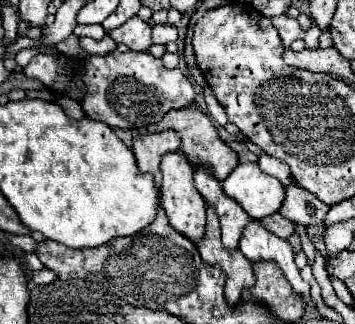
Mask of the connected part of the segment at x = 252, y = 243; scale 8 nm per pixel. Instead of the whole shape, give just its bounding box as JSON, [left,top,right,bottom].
[239,221,309,299]

